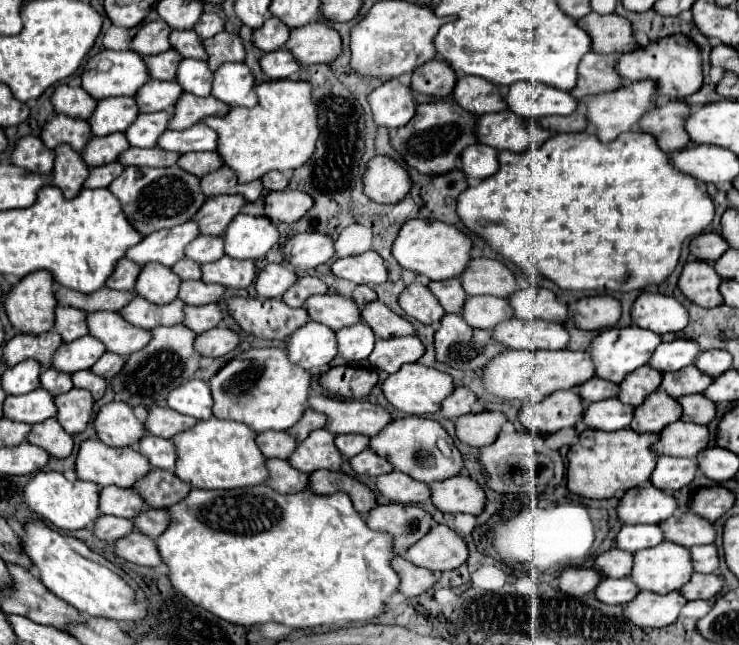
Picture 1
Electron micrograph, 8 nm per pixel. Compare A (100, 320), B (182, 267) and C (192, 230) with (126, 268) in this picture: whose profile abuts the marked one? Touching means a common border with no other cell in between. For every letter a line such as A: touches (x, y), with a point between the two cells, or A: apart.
A: apart
B: apart
C: touches (133, 260)

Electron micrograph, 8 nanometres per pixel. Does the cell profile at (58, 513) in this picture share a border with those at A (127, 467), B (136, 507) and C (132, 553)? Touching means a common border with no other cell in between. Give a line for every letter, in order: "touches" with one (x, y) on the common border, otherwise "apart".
A: touches (90, 482)
B: touches (98, 502)
C: apart

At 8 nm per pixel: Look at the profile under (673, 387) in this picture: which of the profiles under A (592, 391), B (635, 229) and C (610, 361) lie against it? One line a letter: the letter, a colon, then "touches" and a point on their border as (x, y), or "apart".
A: apart
B: apart
C: apart

